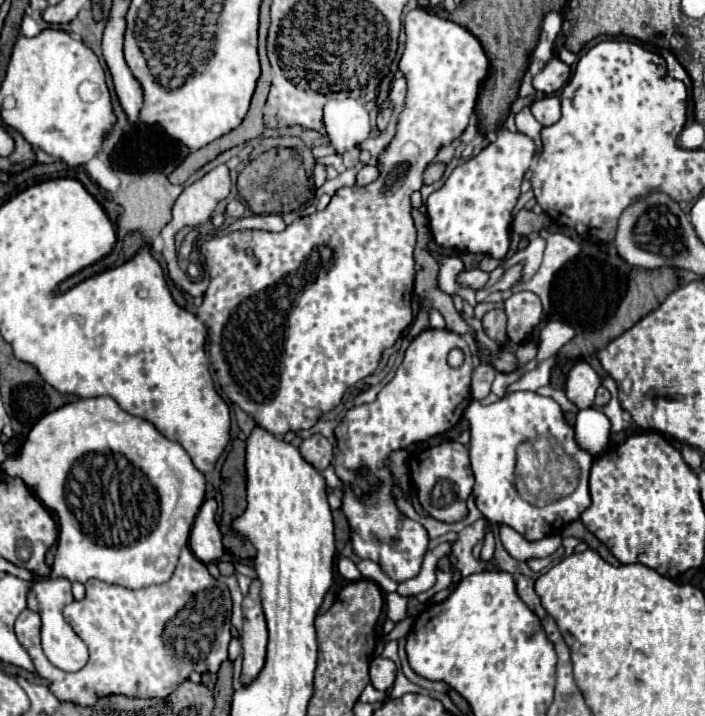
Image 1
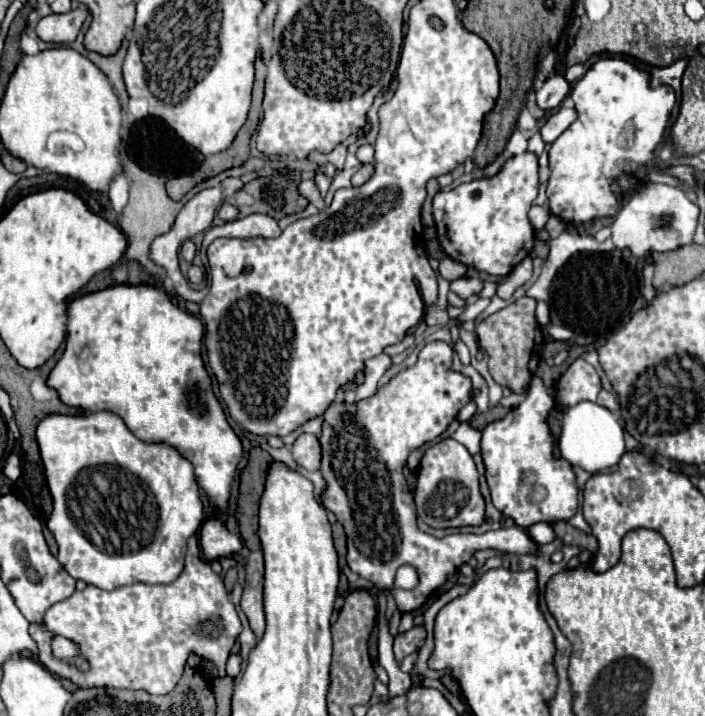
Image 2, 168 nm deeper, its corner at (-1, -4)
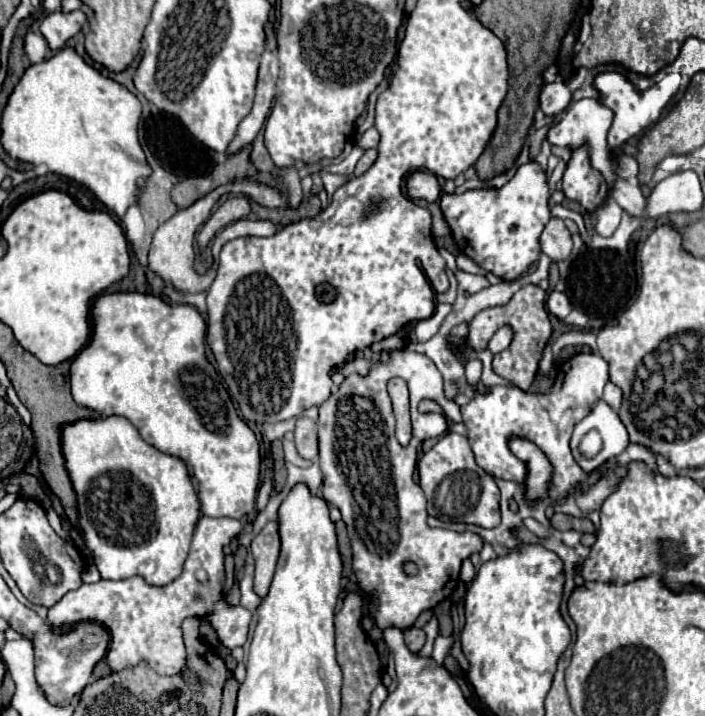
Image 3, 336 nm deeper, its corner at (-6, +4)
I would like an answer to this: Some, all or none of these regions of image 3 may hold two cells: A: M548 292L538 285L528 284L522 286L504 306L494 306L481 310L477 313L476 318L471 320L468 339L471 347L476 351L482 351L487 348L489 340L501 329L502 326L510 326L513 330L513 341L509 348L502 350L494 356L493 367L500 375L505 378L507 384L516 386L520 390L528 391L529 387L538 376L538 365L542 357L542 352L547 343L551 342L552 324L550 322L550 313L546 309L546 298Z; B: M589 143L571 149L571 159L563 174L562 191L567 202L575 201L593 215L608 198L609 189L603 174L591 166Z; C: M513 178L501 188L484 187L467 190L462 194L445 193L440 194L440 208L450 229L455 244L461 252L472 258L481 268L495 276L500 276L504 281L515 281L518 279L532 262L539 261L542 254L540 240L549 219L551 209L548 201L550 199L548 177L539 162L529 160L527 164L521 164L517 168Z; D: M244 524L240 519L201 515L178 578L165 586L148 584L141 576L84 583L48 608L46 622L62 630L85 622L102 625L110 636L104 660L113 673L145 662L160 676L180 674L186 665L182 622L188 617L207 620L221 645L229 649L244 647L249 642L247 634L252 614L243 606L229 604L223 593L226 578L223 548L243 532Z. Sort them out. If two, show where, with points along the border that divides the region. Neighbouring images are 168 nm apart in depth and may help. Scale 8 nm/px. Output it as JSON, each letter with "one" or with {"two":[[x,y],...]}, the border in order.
{"A":"one","B":"one","C":"one","D":"one"}

